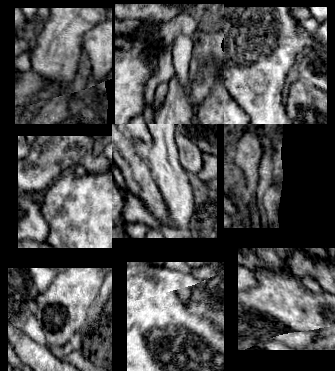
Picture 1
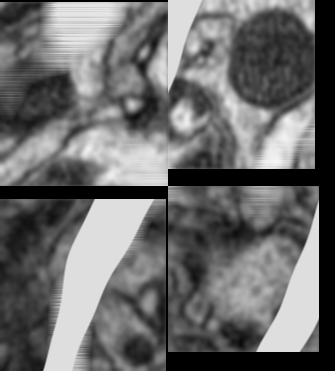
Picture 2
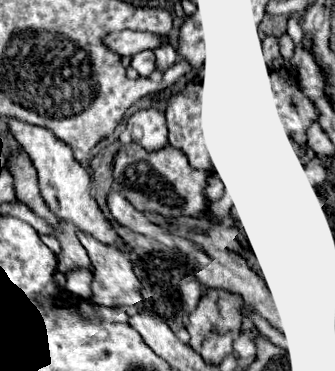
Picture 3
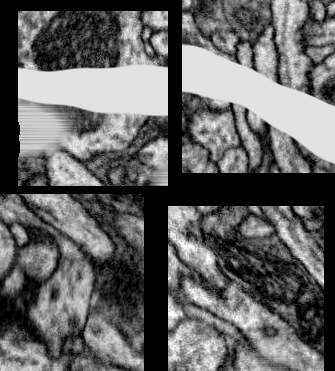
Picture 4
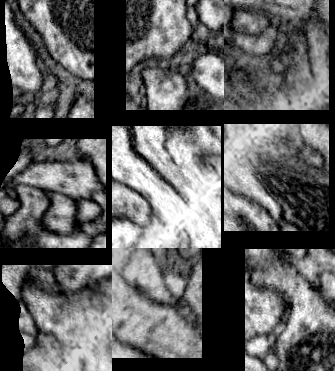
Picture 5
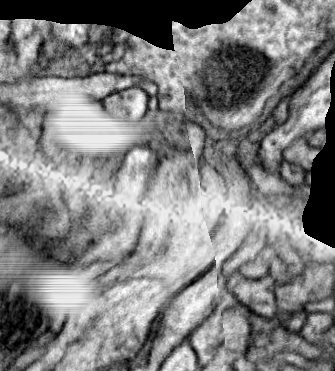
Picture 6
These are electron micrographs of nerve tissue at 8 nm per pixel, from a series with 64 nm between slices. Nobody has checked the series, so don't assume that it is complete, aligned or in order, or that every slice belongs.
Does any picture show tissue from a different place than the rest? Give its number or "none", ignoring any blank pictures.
none

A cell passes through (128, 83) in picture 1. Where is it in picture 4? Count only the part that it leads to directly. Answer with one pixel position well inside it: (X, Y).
(216, 130)

